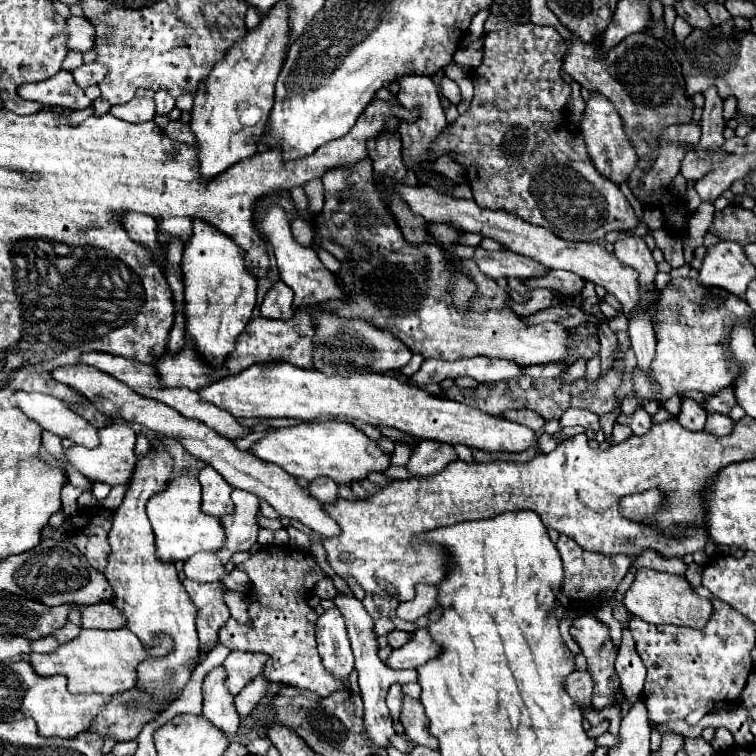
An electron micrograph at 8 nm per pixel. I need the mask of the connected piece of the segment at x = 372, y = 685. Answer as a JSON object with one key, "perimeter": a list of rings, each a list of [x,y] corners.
{"perimeter":[[[338,592],[336,598],[334,598],[334,604],[340,608],[340,612],[344,614],[346,618],[346,626],[348,626],[348,636],[350,636],[350,642],[352,642],[352,652],[354,652],[354,668],[358,672],[358,686],[360,686],[360,692],[362,692],[362,700],[364,700],[364,728],[368,732],[368,736],[372,738],[372,742],[380,748],[386,748],[388,740],[390,740],[390,734],[394,734],[394,728],[392,728],[392,716],[390,716],[390,710],[386,706],[386,694],[388,694],[388,688],[392,684],[398,682],[399,684],[417,682],[418,673],[416,669],[410,670],[395,670],[388,668],[380,658],[378,658],[378,640],[376,640],[376,634],[374,634],[374,620],[372,616],[366,612],[366,608],[362,606],[362,602],[352,596],[352,594],[344,594],[344,592]]]}

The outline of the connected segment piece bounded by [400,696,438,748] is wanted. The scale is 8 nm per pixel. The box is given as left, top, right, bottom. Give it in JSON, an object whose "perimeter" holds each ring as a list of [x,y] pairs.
{"perimeter":[[[410,696],[402,698],[400,722],[404,724],[404,730],[410,738],[410,742],[438,748],[436,738],[432,738],[432,734],[428,734],[428,718],[424,714],[424,706],[420,706],[418,700],[414,700]]]}

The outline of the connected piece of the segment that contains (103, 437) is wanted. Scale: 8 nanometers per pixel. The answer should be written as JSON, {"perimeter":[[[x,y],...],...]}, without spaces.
{"perimeter":[[[116,422],[110,424],[102,430],[98,430],[100,436],[100,446],[98,448],[84,448],[84,446],[72,446],[66,450],[68,462],[76,466],[88,480],[92,482],[106,482],[110,486],[116,484],[128,484],[132,480],[134,468],[136,468],[136,454],[134,454],[134,444],[136,444],[136,434],[128,422]]]}

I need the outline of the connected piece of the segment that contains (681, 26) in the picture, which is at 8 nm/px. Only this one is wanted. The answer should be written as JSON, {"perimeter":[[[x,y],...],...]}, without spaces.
{"perimeter":[[[677,16],[673,26],[674,36],[679,42],[683,42],[692,32],[692,27],[680,16]]]}

